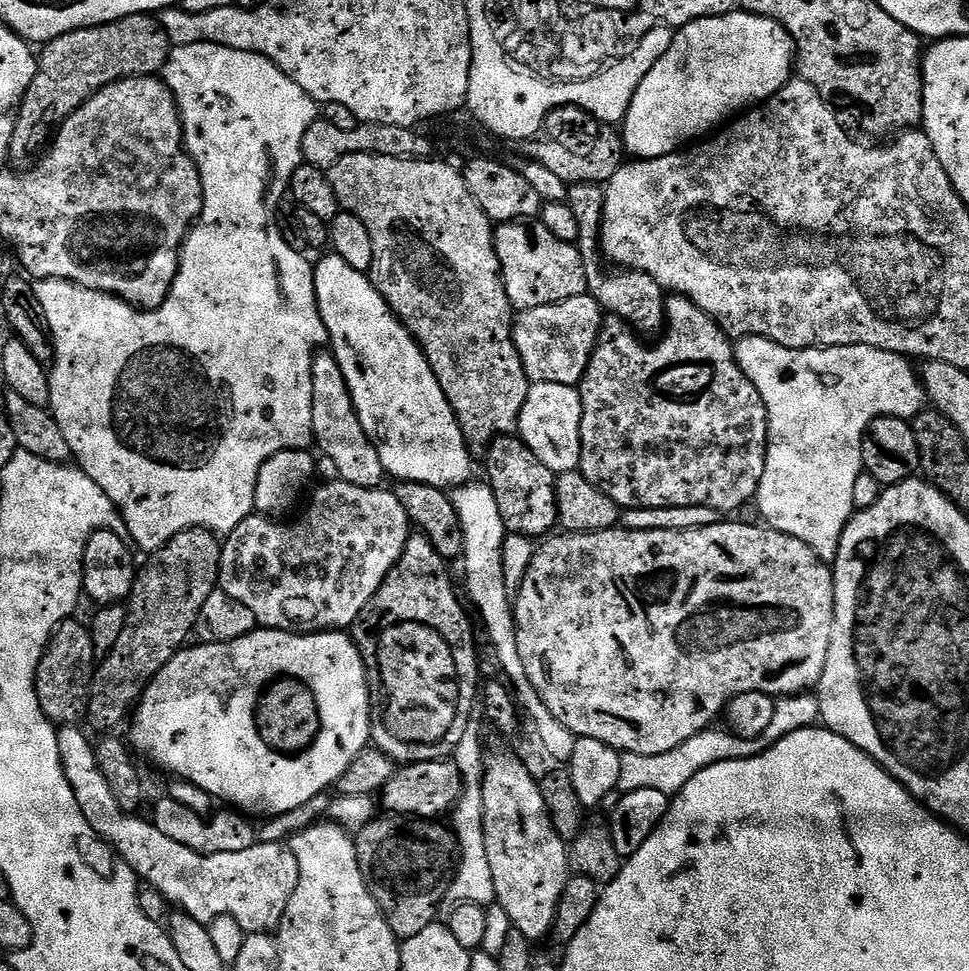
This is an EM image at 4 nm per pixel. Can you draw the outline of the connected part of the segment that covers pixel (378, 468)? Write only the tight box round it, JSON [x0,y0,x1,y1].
[312,350,385,488]

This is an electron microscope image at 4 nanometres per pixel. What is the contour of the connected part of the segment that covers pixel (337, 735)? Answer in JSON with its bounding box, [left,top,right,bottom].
[130,627,372,818]

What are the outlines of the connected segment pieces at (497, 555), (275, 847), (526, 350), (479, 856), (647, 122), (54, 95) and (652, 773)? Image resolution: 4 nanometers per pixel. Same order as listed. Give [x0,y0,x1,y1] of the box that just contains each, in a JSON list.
[[450,482,577,762],[57,726,298,934],[512,294,605,385],[443,742,496,910],[622,10,793,160],[8,14,170,166],[620,694,820,798]]

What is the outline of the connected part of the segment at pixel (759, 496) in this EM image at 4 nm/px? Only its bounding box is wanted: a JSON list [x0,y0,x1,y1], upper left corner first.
[735,336,926,562]

